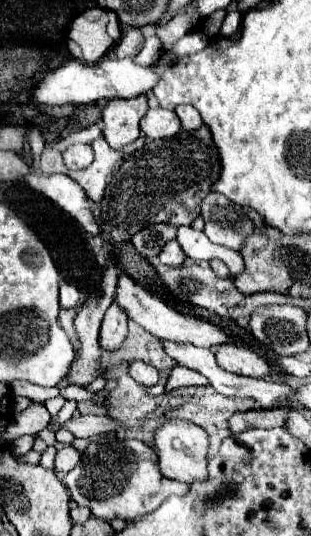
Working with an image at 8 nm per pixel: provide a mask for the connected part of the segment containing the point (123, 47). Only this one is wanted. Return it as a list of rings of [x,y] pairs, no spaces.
[[[129,28],[129,30],[125,30],[125,32],[121,34],[121,38],[115,42],[113,52],[115,52],[117,58],[127,58],[127,56],[135,58],[135,56],[139,54],[139,50],[143,48],[143,42],[145,42],[145,38],[143,38],[141,30]]]

